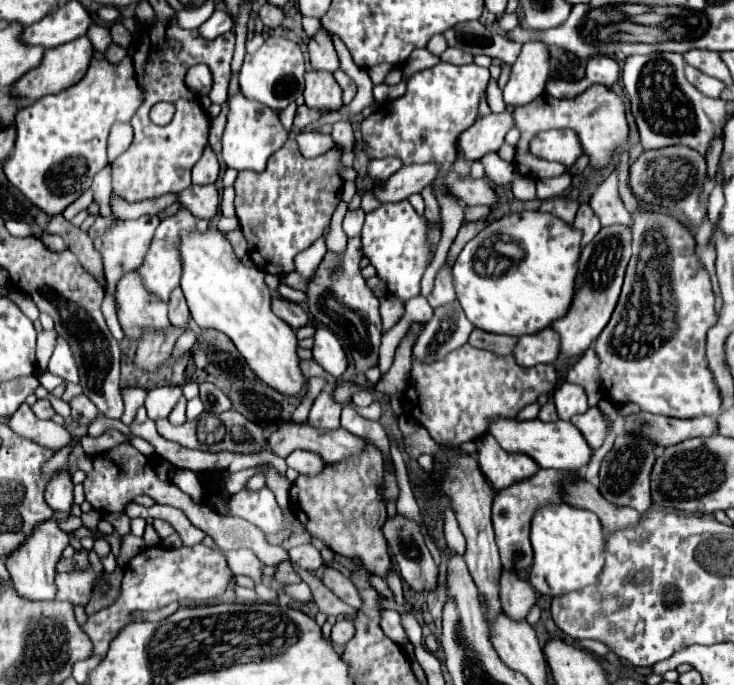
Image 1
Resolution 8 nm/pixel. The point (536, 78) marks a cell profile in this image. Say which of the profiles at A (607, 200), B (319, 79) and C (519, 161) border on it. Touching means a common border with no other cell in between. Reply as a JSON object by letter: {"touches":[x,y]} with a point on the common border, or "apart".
{"A":"apart","B":"apart","C":{"touches":[530,102]}}

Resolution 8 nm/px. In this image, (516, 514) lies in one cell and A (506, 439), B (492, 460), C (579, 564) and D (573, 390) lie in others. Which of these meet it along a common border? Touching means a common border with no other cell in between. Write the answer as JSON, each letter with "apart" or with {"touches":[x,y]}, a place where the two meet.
{"A":{"touches":[557,470]},"B":{"touches":[517,480]},"C":{"touches":[530,526]},"D":"apart"}

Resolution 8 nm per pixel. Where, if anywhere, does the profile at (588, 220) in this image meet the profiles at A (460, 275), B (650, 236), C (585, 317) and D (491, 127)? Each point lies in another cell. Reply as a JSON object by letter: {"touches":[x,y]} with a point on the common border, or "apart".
{"A":{"touches":[581,235]},"B":"apart","C":{"touches":[592,239]},"D":"apart"}

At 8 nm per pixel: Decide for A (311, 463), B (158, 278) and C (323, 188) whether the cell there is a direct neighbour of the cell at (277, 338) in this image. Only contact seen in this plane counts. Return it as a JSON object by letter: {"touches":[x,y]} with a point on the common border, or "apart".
{"A":"apart","B":{"touches":[178,250]},"C":{"touches":[258,268]}}

